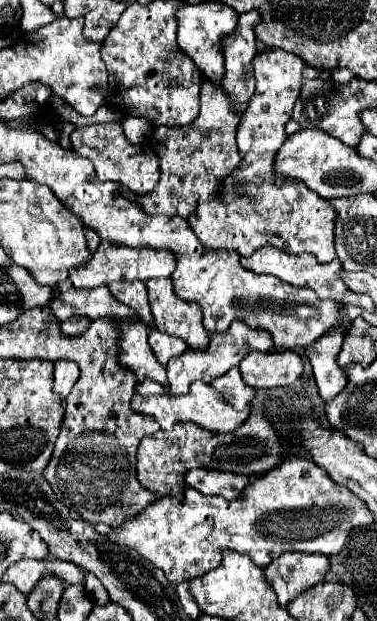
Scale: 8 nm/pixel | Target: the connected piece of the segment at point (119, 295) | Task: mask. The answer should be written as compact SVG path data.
M113 281L109 283L109 291L115 295L117 301L125 303L127 307L135 309L149 321L149 327L153 327L153 319L149 317L149 301L145 293L145 283L143 281Z

